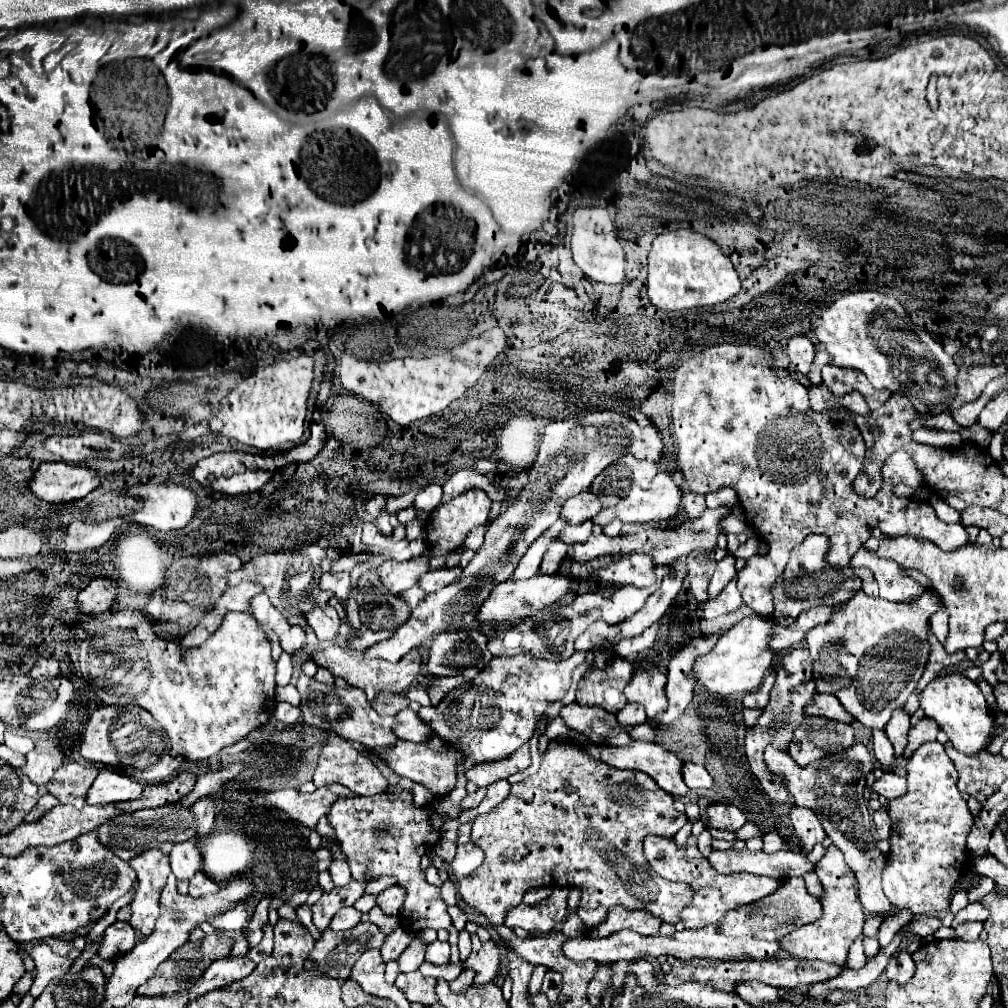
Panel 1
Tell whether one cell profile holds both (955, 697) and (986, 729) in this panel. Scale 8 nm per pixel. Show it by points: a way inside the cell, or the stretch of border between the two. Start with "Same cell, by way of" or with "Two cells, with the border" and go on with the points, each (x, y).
Same cell, by way of (957, 716)

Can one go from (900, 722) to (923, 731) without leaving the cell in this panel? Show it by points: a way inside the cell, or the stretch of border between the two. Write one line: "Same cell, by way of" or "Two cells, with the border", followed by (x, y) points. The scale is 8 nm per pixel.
Two cells, with the border (895, 755), (902, 756), (902, 754), (904, 753), (904, 750), (908, 745), (908, 736), (911, 730), (911, 726)

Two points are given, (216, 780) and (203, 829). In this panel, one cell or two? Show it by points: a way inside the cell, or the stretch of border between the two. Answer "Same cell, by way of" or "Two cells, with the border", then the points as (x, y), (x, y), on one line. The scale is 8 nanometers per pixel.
Two cells, with the border (190, 809), (195, 804), (195, 801), (198, 801), (205, 795), (209, 796)

